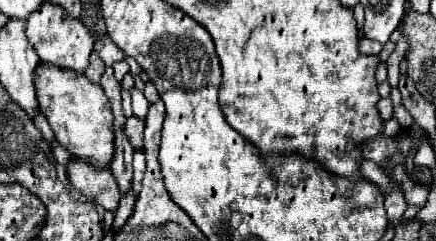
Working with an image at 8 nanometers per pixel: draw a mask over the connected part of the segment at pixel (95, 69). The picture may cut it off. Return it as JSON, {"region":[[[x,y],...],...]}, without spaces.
{"region":[[[92,52],[92,54],[90,54],[90,64],[88,64],[84,76],[86,76],[88,80],[92,80],[92,82],[100,82],[102,74],[104,74],[104,64],[102,64],[100,58]]]}

